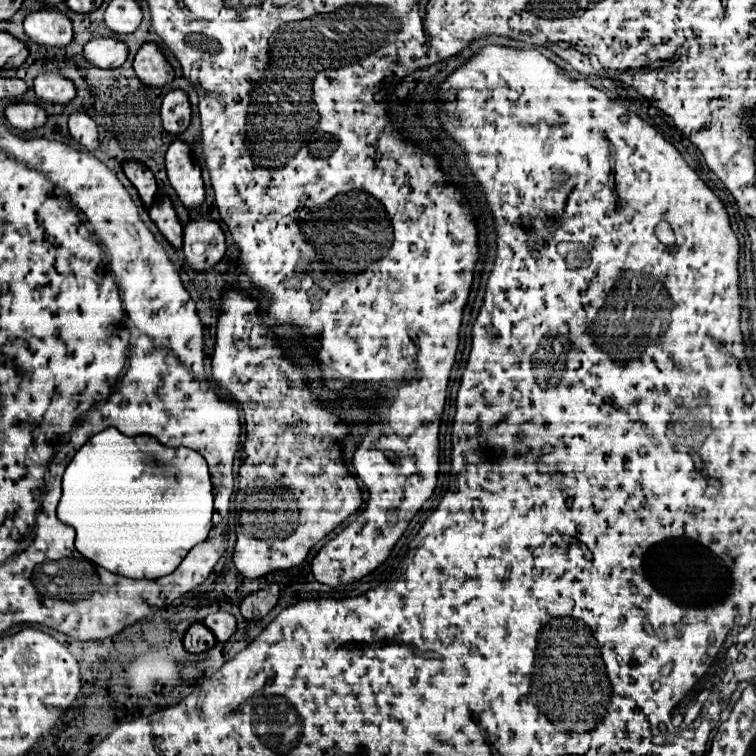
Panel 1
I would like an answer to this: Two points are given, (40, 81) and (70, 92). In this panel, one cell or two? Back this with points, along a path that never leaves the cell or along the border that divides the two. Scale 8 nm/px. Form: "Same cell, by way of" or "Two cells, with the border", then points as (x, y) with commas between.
Same cell, by way of (68, 87)

